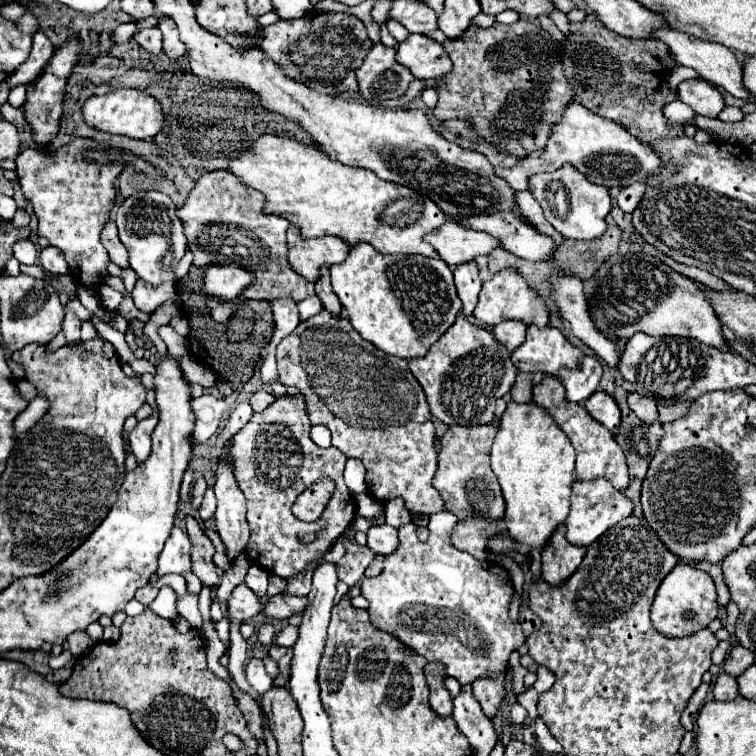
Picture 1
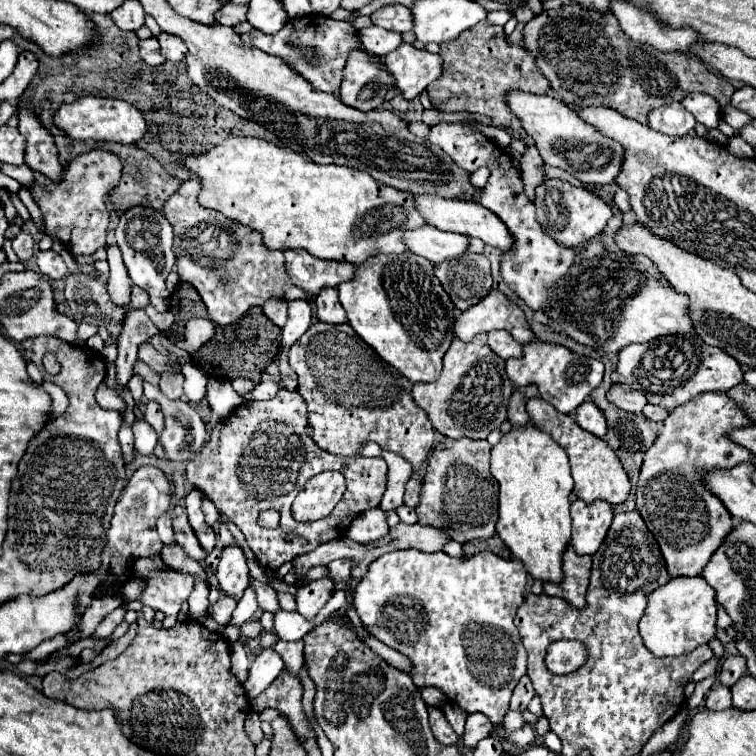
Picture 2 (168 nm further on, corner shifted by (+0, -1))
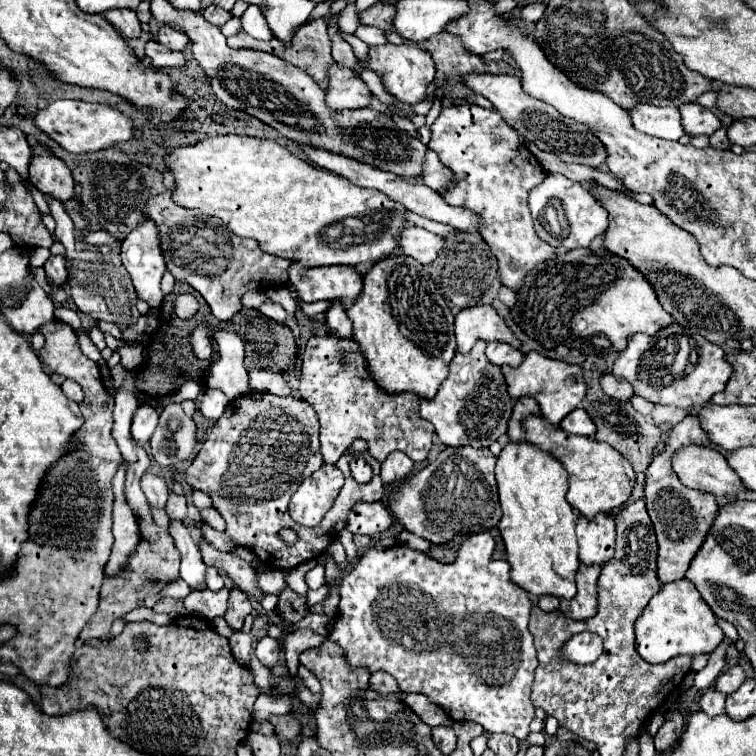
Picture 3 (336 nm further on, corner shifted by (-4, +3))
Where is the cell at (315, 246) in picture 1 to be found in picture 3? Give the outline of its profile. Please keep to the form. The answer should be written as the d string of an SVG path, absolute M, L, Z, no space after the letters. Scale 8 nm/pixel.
M290 265L290 283L306 303L356 299L362 291L362 277L352 267L312 267Z

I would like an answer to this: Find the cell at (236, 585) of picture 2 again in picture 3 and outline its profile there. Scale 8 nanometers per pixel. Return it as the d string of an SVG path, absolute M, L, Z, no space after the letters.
M232 589L230 591L230 601L228 601L228 611L224 615L226 623L234 629L240 631L244 627L244 619L252 613L252 601L246 593L242 593L240 589Z

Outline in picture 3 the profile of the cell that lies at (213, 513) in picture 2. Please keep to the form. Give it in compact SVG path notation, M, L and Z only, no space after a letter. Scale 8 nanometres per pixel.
M202 509L200 515L202 515L202 521L206 525L210 525L212 529L216 529L216 531L224 531L226 529L224 519L220 517L220 513L216 513L216 509Z

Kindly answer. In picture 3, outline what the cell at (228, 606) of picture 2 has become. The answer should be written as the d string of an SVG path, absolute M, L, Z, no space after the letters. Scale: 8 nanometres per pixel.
M226 587L220 589L220 591L210 591L210 589L198 591L198 593L192 591L184 599L184 605L186 605L188 613L198 617L198 619L204 619L208 623L214 617L226 613L226 603L228 603L228 589Z

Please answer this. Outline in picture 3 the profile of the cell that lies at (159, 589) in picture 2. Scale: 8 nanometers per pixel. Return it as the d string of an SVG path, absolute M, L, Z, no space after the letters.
M130 373L126 377L124 389L118 389L116 397L114 397L114 429L112 429L112 437L120 447L120 453L124 457L124 461L128 463L128 471L126 471L126 485L124 485L124 497L136 517L138 529L140 529L140 543L136 545L136 549L132 551L130 559L122 565L120 573L114 577L104 577L102 589L100 589L100 607L94 613L94 617L88 621L86 629L80 631L80 639L88 641L88 639L98 639L102 635L106 635L110 631L110 625L114 623L114 619L124 617L126 613L130 613L132 609L136 609L140 603L144 603L146 599L158 595L174 577L178 577L178 567L180 567L180 553L176 553L174 541L168 535L168 531L160 529L150 513L150 505L140 489L140 477L146 473L148 465L150 465L150 457L148 453L132 439L130 435L130 423L132 423L132 413L136 411L138 403L136 403L136 385L134 385L134 375Z

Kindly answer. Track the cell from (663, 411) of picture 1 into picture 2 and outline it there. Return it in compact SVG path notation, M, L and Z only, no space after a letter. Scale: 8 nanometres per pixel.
M648 403L646 407L644 407L644 411L642 411L650 421L664 421L668 415L670 415L670 411L668 409L662 409L662 407L656 407L656 405L652 405Z

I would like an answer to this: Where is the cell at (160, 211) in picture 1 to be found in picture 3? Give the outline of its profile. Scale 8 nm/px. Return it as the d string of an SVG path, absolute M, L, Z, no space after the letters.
M146 219L134 233L128 233L120 255L134 281L138 299L146 301L150 307L160 307L164 297L160 291L160 279L166 265L160 251L156 225Z

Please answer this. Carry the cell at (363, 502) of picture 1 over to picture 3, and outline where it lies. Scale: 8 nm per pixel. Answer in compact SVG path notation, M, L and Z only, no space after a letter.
M474 533L462 541L462 545L456 551L456 561L452 563L438 563L434 561L428 553L412 551L408 547L390 547L390 549L364 549L354 567L342 577L340 581L340 607L332 625L332 631L328 639L332 639L342 651L344 659L350 669L356 667L366 667L370 673L384 671L390 673L400 689L404 693L422 693L426 695L432 703L436 703L440 709L444 709L454 721L474 721L480 723L486 731L492 733L508 733L514 735L518 741L526 743L528 739L528 725L534 719L534 705L530 701L530 691L532 691L532 681L534 681L534 669L538 667L536 661L536 649L532 643L532 635L528 631L528 617L530 617L530 599L520 589L514 585L508 577L510 565L506 561L494 561L492 559L492 549L494 549L494 539L490 533Z

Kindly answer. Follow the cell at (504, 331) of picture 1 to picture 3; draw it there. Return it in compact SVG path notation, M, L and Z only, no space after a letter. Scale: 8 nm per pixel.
M500 343L500 345L488 345L486 347L486 357L488 357L488 361L492 365L500 365L500 367L502 365L518 367L522 363L522 359L524 359L524 355L518 349L510 347L510 345L504 345L504 343Z

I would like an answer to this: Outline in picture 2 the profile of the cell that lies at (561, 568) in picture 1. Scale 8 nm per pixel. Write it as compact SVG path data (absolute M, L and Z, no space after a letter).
M568 545L564 551L564 561L562 561L562 573L564 579L560 583L546 581L544 583L544 593L552 597L562 597L574 607L584 607L584 595L588 589L588 577L590 577L590 565L592 559L588 555L576 555L574 549Z

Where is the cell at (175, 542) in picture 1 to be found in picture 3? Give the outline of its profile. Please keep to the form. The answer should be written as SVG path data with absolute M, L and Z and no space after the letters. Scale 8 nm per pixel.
M144 473L140 479L140 487L144 491L144 495L148 497L150 505L156 507L166 507L166 499L168 499L168 485L162 477L152 475L152 473Z

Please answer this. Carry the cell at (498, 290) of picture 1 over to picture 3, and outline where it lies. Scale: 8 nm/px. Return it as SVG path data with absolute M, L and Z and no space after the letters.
M474 305L466 307L456 315L454 323L454 335L456 335L456 351L468 353L478 339L486 343L508 343L512 347L520 347L520 341L512 335L512 331L506 327L504 319L496 313L490 305Z

